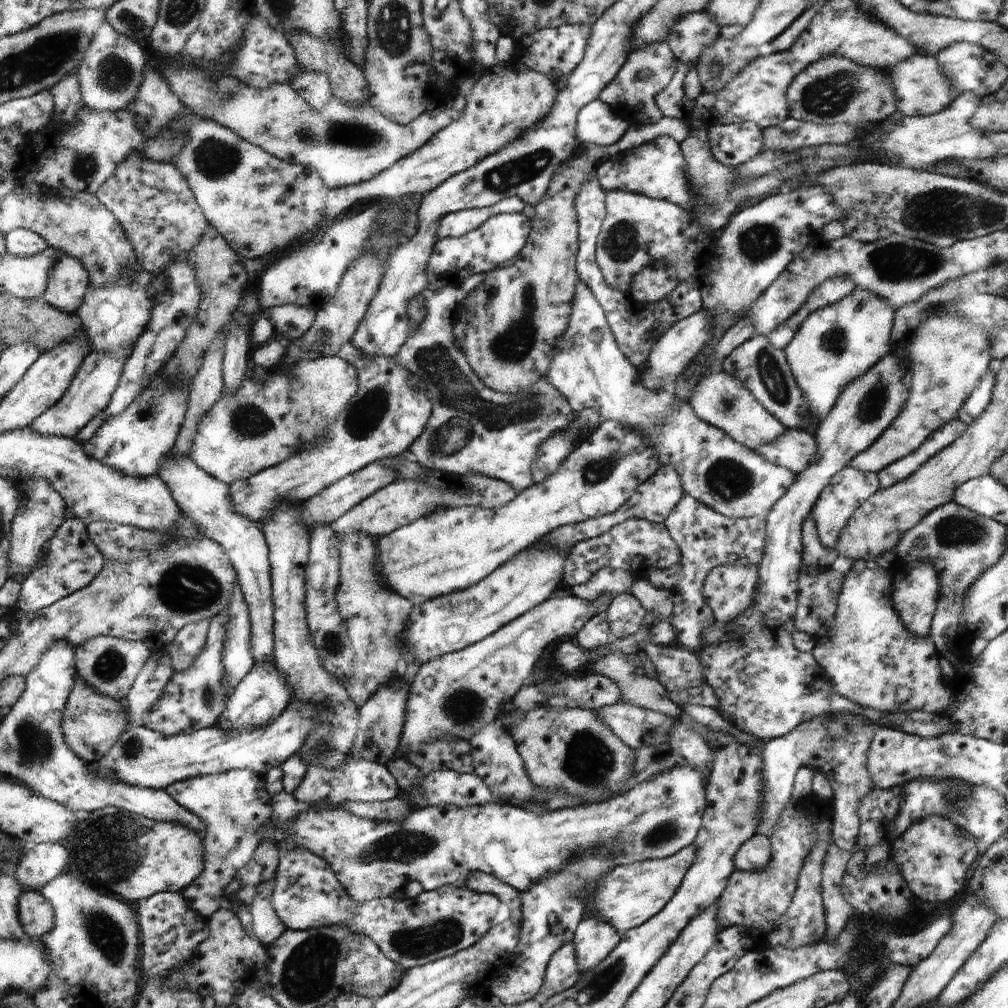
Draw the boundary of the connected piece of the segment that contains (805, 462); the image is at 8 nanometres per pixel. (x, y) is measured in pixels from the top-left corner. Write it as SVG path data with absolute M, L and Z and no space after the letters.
M788 429L786 434L781 435L775 443L767 443L757 447L754 452L764 460L775 462L783 468L790 469L792 473L798 474L810 466L818 444L814 434L804 429Z

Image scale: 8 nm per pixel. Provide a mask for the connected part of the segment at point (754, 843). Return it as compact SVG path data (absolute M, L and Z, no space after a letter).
M759 834L752 836L735 856L735 870L757 872L766 869L771 862L772 850L769 838Z

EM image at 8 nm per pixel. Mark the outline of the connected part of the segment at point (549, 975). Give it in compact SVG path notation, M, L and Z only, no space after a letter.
M572 942L565 943L549 962L543 989L535 997L542 1006L553 995L568 991L580 980L578 954Z

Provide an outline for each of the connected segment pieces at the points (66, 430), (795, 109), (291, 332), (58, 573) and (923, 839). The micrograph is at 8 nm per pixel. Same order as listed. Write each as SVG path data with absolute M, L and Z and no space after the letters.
M94 348L83 367L80 368L79 375L74 380L68 395L64 396L56 407L50 408L43 416L40 416L31 428L42 435L76 439L76 436L79 436L80 432L88 427L96 416L110 407L116 392L119 391L125 368L132 355L132 349L120 348L115 351L104 351Z
M842 56L825 57L802 70L802 73L798 74L790 84L785 94L785 101L788 102L790 108L790 118L816 125L843 123L856 127L866 127L868 125L874 127L888 122L898 111L893 85L884 70L858 65Z
M278 306L270 311L270 320L276 326L275 333L286 340L298 340L314 323L316 311L306 306Z
M70 514L56 536L50 540L50 550L44 562L22 581L23 590L18 608L25 612L39 612L56 602L87 588L105 570L107 559L92 541L91 533L81 519Z
M932 816L920 824L912 824L912 828L908 828L908 836L904 834L894 840L890 861L896 862L917 901L936 904L954 898L954 894L964 888L966 872L976 858L976 848L974 838L968 832L954 826L954 822L946 817Z

